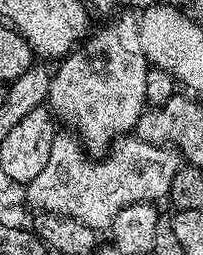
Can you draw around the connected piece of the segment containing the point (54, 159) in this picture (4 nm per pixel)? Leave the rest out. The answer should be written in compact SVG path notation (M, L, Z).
M58 132L52 140L52 152L48 155L48 164L44 164L44 169L40 171L40 176L36 176L36 180L25 183L26 200L35 211L68 216L72 220L80 220L80 224L88 224L88 228L92 228L95 232L106 232L109 231L112 220L116 220L117 214L123 208L128 208L128 204L157 203L158 198L165 199L172 188L176 172L183 164L183 159L177 150L167 145L157 146L145 142L137 136L119 138L105 156L95 160L73 133Z

